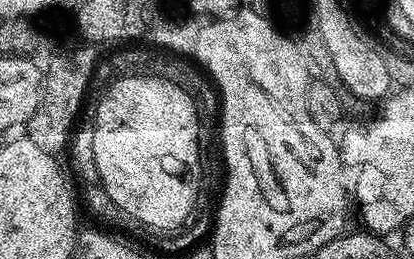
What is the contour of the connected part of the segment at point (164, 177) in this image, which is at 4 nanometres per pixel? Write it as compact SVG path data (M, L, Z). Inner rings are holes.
M126 75L123 79L114 80L104 91L107 92L104 93L103 100L93 111L93 154L105 193L112 198L128 220L136 219L137 222L144 223L145 226L152 227L155 231L178 232L192 218L196 210L195 202L199 199L199 123L201 123L201 116L196 111L195 100L191 92L174 83L172 79L162 79L160 75Z

